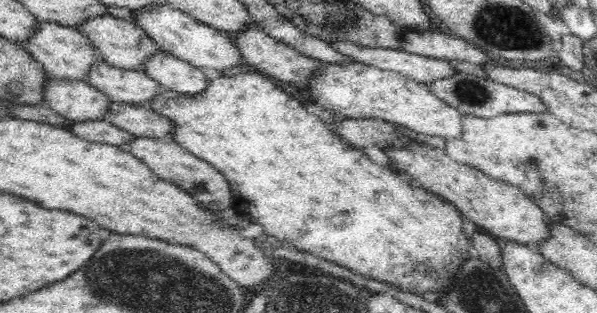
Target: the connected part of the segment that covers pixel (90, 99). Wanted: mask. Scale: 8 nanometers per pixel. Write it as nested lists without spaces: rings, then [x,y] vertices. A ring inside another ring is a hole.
[[[50,78],[43,88],[43,100],[61,117],[80,122],[104,120],[107,106],[112,102],[84,81]]]

